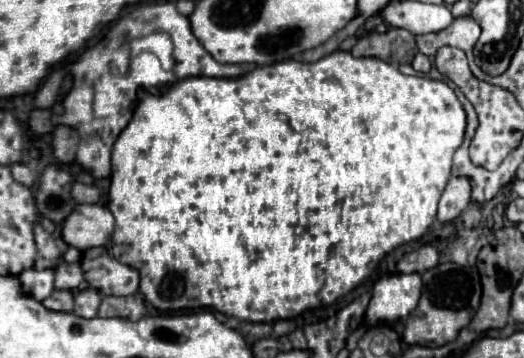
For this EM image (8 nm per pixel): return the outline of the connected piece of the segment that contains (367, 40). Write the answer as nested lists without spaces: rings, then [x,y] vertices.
[[[389,28],[383,34],[365,34],[353,46],[353,56],[375,56],[383,58],[385,62],[399,66],[403,62],[411,62],[417,52],[415,36],[403,28]]]

